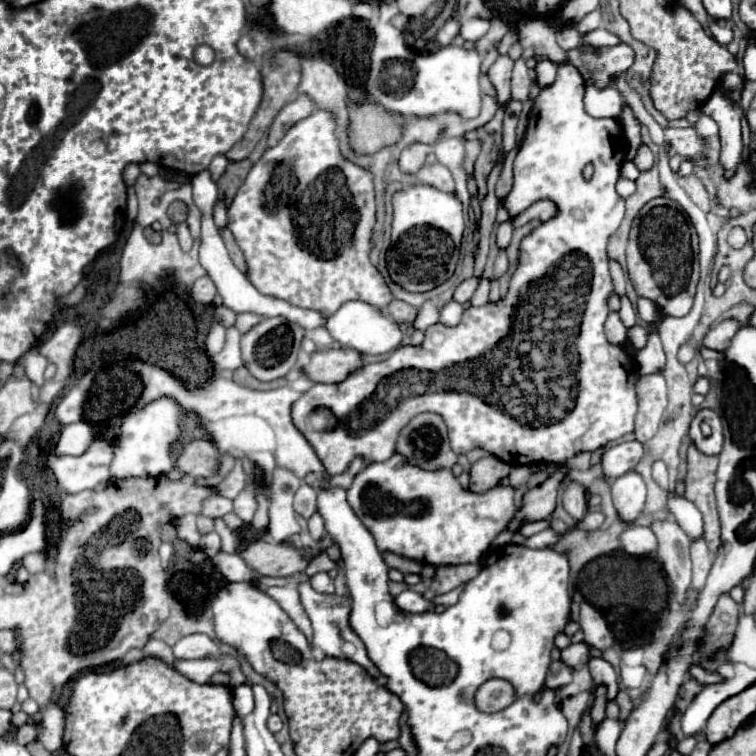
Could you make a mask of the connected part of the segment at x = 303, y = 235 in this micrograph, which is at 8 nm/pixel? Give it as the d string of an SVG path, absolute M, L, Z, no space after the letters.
M317 111L295 123L277 147L267 149L237 191L229 207L227 229L233 233L245 255L249 281L263 295L319 311L321 315L333 315L345 301L351 299L383 309L393 297L383 277L369 261L369 251L373 247L371 233L375 225L373 175L339 153L333 127L333 115Z

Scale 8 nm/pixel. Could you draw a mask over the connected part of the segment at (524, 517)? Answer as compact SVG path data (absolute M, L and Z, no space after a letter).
M555 469L555 473L543 481L541 485L529 489L525 495L523 495L523 501L521 501L521 509L517 511L517 515L513 517L513 523L509 523L509 531L519 531L523 523L533 523L533 521L541 521L541 519L547 519L551 517L553 509L555 507L555 497L557 497L557 489L559 489L559 483L563 479L563 469Z

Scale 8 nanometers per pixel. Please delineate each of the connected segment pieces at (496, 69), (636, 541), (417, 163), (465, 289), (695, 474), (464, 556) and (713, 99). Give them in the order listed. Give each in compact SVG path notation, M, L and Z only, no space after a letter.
M499 55L497 61L489 67L489 79L497 89L499 105L503 105L511 99L511 91L509 91L511 71L513 71L513 59L509 55Z
M629 523L627 529L619 535L619 547L629 555L649 555L657 553L657 537L649 527Z
M413 143L413 145L405 147L399 157L399 169L407 171L407 173L415 173L425 163L425 159L431 151L433 151L433 147L425 145L425 143Z
M471 277L471 279L465 279L457 289L455 289L455 295L453 295L453 299L457 301L457 303L469 303L469 299L471 299L471 295L475 293L475 289L477 289L477 285L479 285L479 277Z
M695 445L687 449L687 479L685 479L685 499L693 501L697 509L703 513L705 531L707 531L707 547L711 553L719 551L719 513L713 495L715 485L715 471L717 471L717 457L703 455Z
M397 453L383 463L371 463L369 467L365 467L347 489L347 501L375 537L379 551L391 551L433 567L477 563L481 555L489 549L491 541L507 527L517 511L511 485L497 485L481 495L471 493L461 489L457 477L449 469L423 471L415 465L407 465L407 461Z
M715 89L713 95L701 107L701 113L711 115L721 131L721 165L725 177L733 177L743 153L743 137L741 137L741 111L733 105L729 95L721 89Z

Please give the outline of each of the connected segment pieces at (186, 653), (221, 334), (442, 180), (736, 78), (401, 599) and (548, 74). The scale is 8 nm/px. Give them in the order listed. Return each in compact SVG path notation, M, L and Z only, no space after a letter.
M193 633L175 643L173 653L177 659L201 659L201 657L219 657L217 645L203 633Z
M215 323L205 339L205 349L209 355L213 355L213 353L219 353L223 345L225 345L225 327L221 323Z
M441 163L423 165L423 167L415 173L415 179L417 179L419 183L433 185L433 187L437 187L439 191L445 191L445 193L453 193L453 191L455 191L455 181L453 181L449 169L443 167Z
M725 73L723 79L725 79L725 87L729 87L729 91L733 91L733 99L737 99L737 105L739 105L747 77L741 77L737 73Z
M403 591L401 595L395 597L395 603L399 609L403 609L405 613L427 613L427 611L433 611L433 603L423 599L419 593L415 591Z
M539 61L537 67L537 79L539 79L539 87L547 87L555 81L555 75L557 75L557 65L553 65L551 61Z

